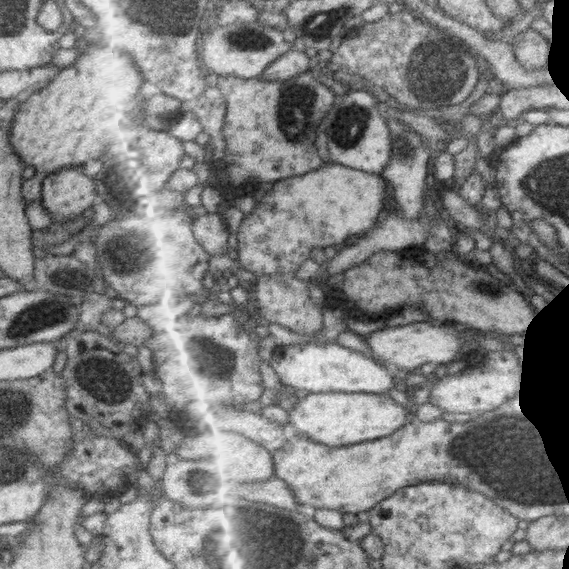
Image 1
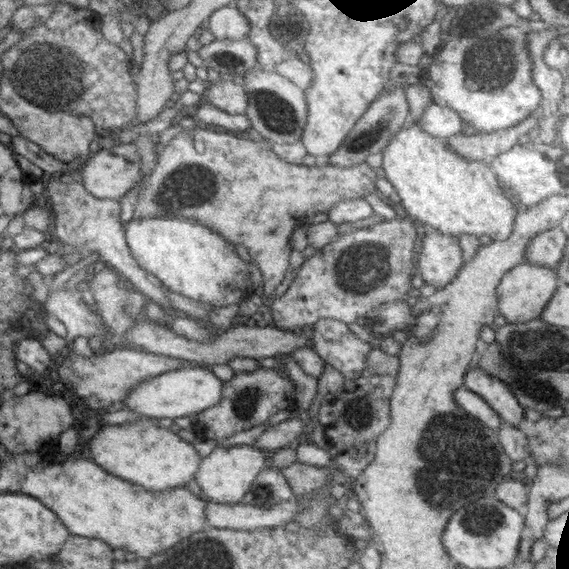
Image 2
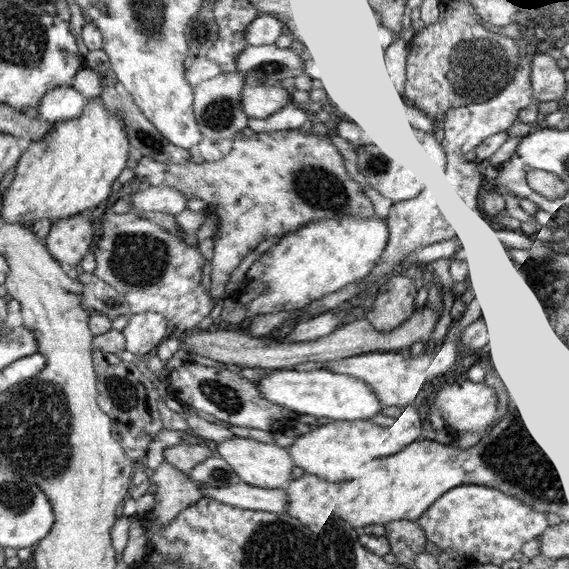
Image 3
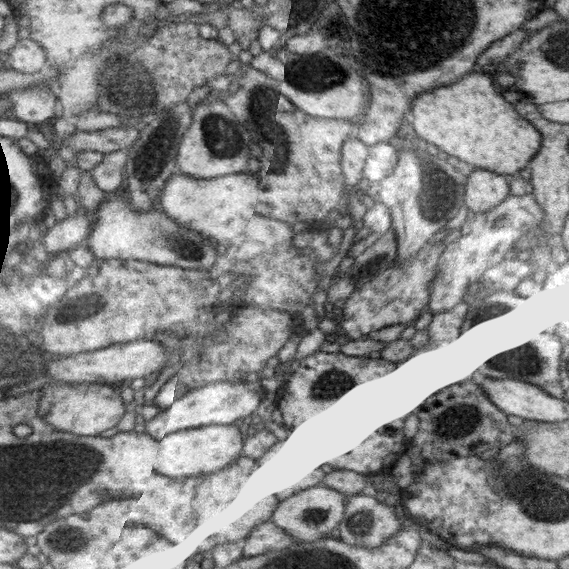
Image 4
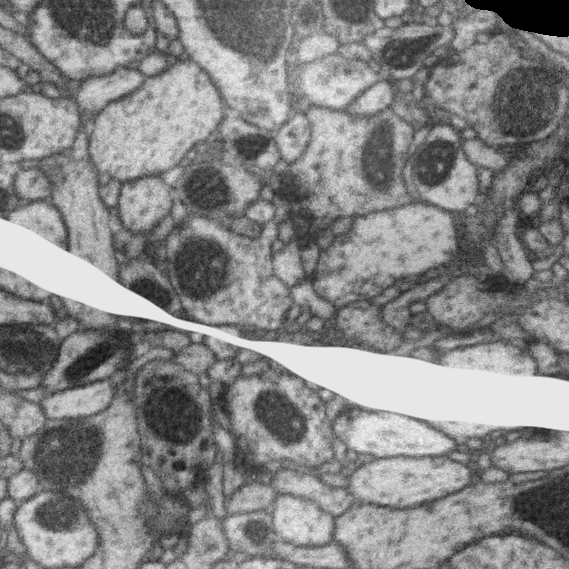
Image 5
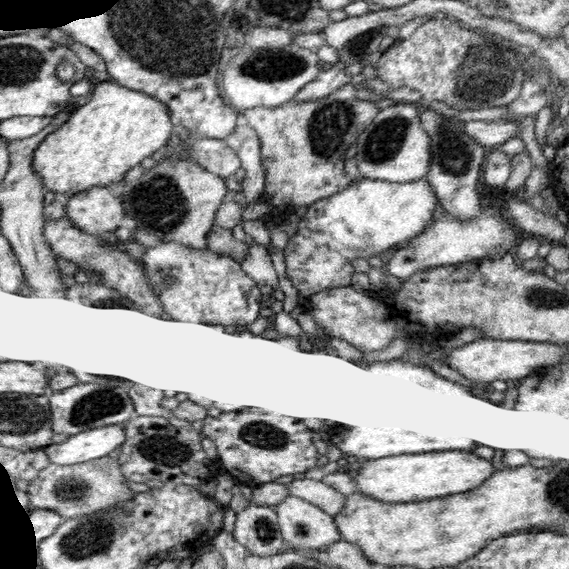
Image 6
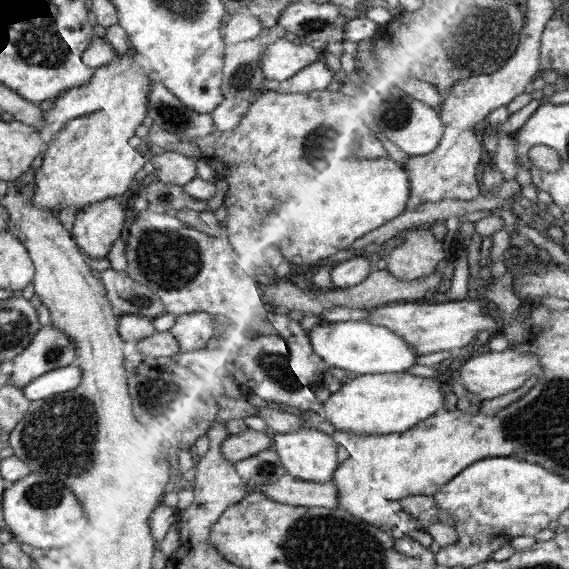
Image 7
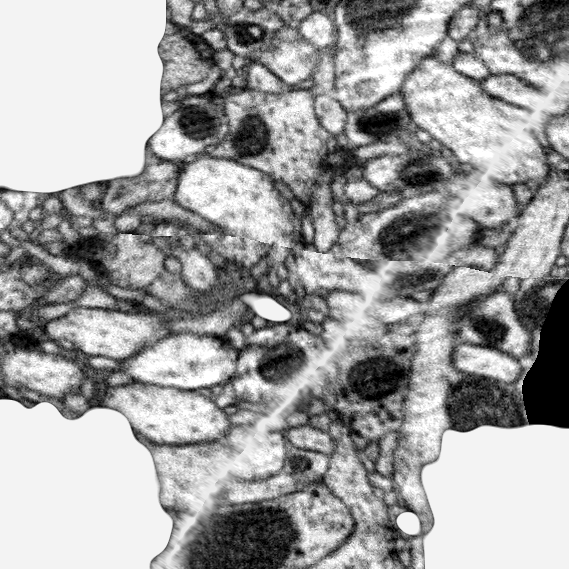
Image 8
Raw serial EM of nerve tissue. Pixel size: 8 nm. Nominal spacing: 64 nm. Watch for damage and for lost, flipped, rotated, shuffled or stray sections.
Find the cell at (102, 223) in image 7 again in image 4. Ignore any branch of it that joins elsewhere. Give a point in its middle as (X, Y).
(484, 191)

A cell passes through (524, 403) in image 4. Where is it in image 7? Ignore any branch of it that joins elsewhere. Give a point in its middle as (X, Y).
(54, 385)

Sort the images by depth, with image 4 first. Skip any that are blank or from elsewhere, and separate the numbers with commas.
4, 6, 1, 5, 8, 7, 3, 2

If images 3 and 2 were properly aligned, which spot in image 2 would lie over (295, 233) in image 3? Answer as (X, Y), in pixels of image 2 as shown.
(213, 232)

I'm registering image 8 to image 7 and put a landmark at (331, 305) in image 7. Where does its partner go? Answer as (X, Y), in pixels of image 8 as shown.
(221, 316)

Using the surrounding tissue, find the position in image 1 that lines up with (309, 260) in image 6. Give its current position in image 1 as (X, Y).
(265, 239)

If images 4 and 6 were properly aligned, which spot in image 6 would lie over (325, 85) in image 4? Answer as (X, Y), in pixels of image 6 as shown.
(259, 76)

